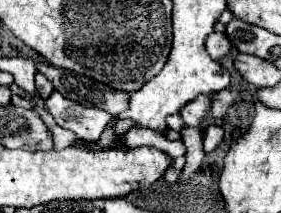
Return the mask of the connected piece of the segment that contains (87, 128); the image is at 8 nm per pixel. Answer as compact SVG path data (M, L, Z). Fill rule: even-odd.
M53 90L53 94L45 100L45 108L61 128L75 132L85 142L97 142L107 122L111 120L111 114L67 100L57 90Z

